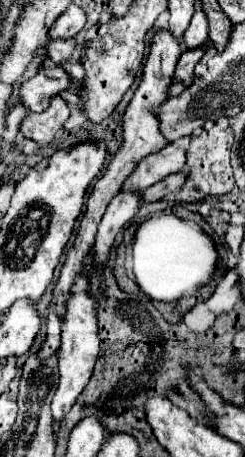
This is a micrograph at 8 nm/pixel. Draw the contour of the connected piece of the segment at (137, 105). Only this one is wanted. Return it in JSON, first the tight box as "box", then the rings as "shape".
{"box":[39,29,183,359],"shape":[[[159,29],[153,39],[151,39],[151,51],[149,51],[149,57],[147,57],[147,63],[143,67],[143,81],[141,85],[137,87],[133,99],[129,101],[127,109],[125,109],[125,115],[123,115],[123,143],[121,147],[117,149],[113,161],[109,163],[107,171],[103,173],[103,177],[99,177],[89,193],[89,199],[87,199],[87,205],[85,205],[85,215],[81,219],[81,225],[79,225],[79,231],[77,231],[77,237],[75,237],[75,243],[73,247],[67,251],[67,257],[65,257],[65,263],[61,267],[61,275],[59,275],[59,281],[53,289],[53,303],[49,307],[49,315],[47,315],[47,335],[45,335],[45,341],[39,349],[39,357],[45,359],[49,355],[55,353],[55,349],[59,349],[61,345],[61,321],[63,321],[63,315],[65,315],[65,301],[71,293],[71,287],[73,287],[73,281],[77,279],[79,275],[79,267],[83,263],[83,257],[89,253],[89,249],[93,247],[95,243],[95,235],[97,235],[97,225],[107,209],[107,203],[115,197],[115,193],[121,191],[123,187],[123,181],[127,179],[127,175],[137,167],[137,163],[145,157],[145,155],[151,155],[159,149],[165,147],[165,139],[159,131],[159,119],[155,117],[155,109],[169,97],[167,95],[167,89],[173,81],[173,71],[175,71],[175,65],[179,61],[183,53],[183,47],[179,41],[175,41],[173,33],[169,29]]]}

